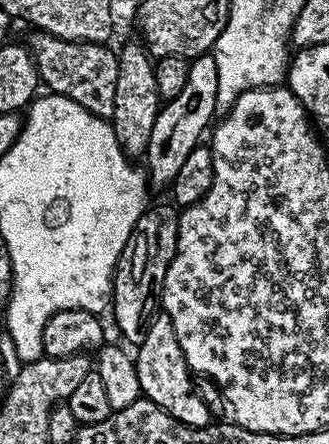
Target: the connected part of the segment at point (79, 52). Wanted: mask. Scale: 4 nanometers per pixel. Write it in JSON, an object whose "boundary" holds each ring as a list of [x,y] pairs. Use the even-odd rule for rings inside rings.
{"boundary":[[[35,31],[33,33],[34,37],[31,38],[31,40],[28,40],[28,47],[30,50],[31,56],[34,57],[34,64],[38,68],[38,78],[39,81],[43,85],[46,84],[51,93],[55,96],[63,96],[64,98],[72,98],[72,102],[76,102],[80,106],[84,106],[84,110],[88,110],[90,113],[93,114],[93,116],[101,116],[103,118],[109,118],[112,114],[112,98],[114,97],[114,78],[118,70],[118,57],[115,55],[115,53],[112,51],[109,52],[109,47],[107,47],[106,44],[82,44],[78,40],[65,40],[64,38],[56,38],[55,36],[50,36],[46,32],[39,32]]]}

